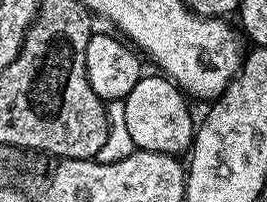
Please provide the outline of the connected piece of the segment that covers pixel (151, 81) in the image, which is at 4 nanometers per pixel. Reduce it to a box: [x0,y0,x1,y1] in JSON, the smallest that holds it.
[122,74,194,156]

